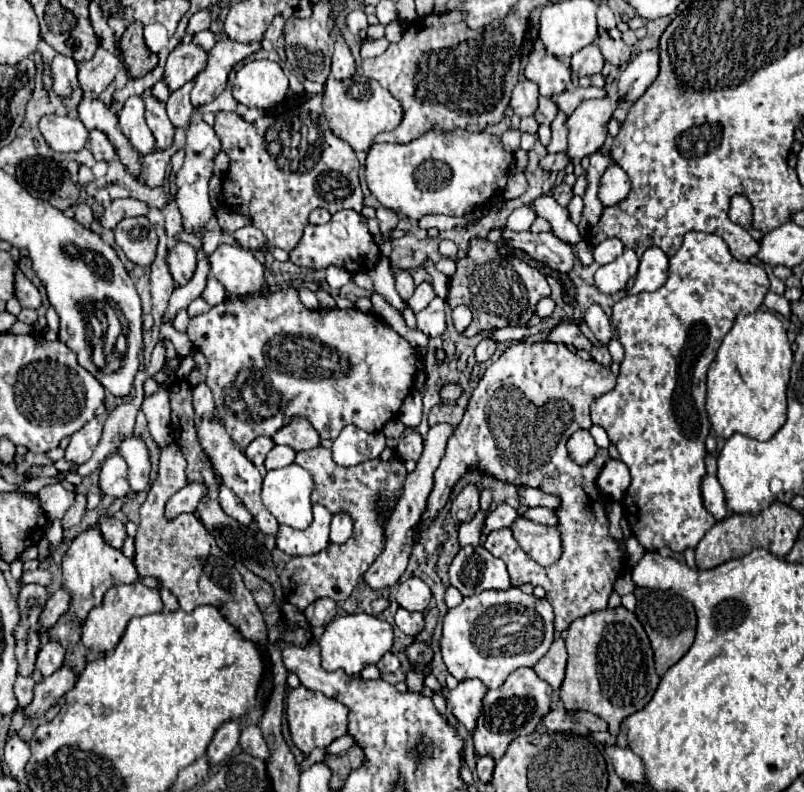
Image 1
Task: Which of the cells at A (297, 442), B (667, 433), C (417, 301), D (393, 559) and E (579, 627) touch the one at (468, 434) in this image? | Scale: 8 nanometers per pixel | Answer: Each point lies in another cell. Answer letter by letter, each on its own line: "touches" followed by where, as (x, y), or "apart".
A: apart
B: touches (598, 397)
C: apart
D: touches (433, 478)
E: touches (585, 615)

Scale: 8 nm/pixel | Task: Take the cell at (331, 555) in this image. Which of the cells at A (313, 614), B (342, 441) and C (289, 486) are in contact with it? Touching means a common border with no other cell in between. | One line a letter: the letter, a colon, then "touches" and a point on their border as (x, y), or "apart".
A: touches (319, 599)
B: touches (349, 466)
C: touches (311, 477)

